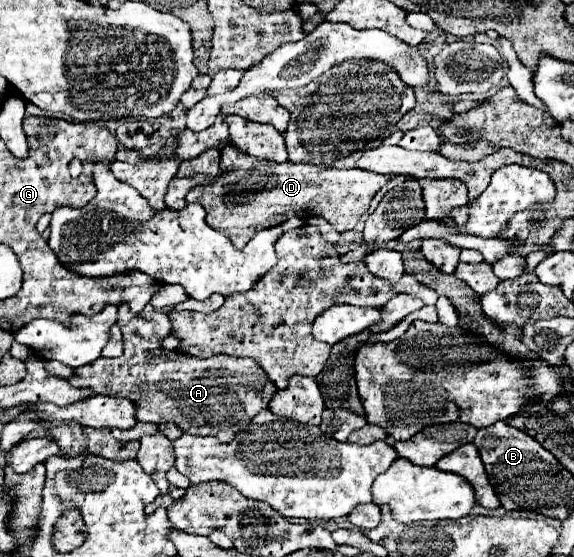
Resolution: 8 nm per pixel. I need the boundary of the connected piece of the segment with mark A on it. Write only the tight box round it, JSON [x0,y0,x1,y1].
[68,304,276,442]

